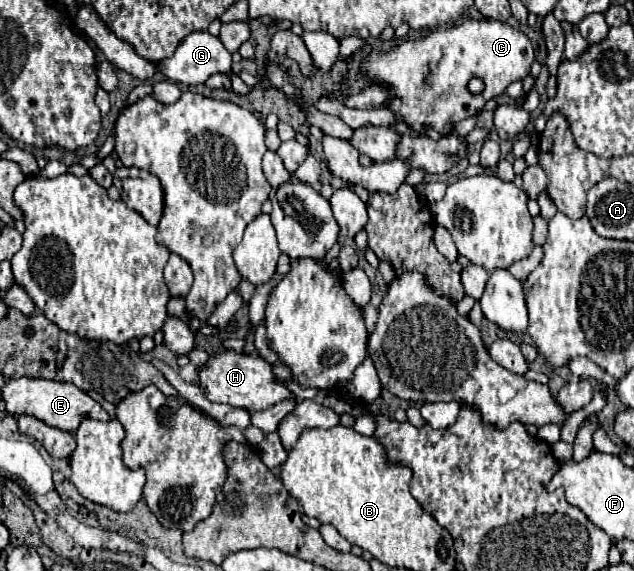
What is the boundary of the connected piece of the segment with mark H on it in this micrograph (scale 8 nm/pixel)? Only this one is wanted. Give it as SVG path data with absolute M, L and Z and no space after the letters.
M222 349L214 355L210 355L208 365L198 369L198 385L204 393L204 397L212 403L226 403L232 407L242 407L248 413L256 413L262 409L268 409L282 399L292 397L292 393L276 383L276 377L272 375L270 363L266 363L262 357L236 353L234 349Z

